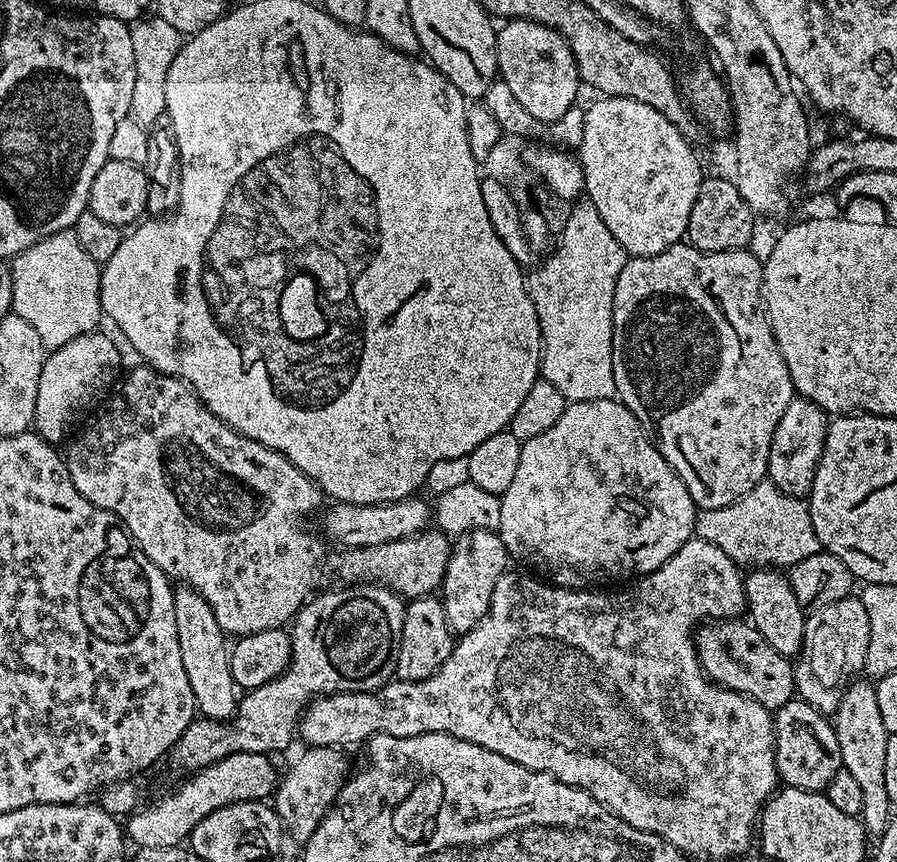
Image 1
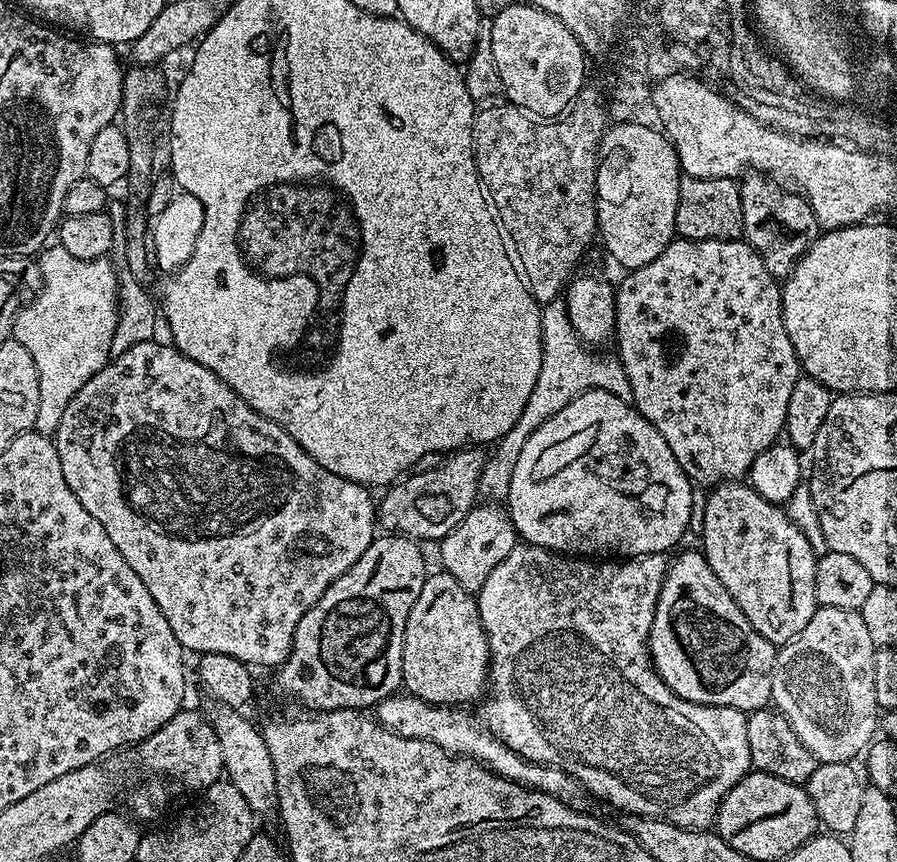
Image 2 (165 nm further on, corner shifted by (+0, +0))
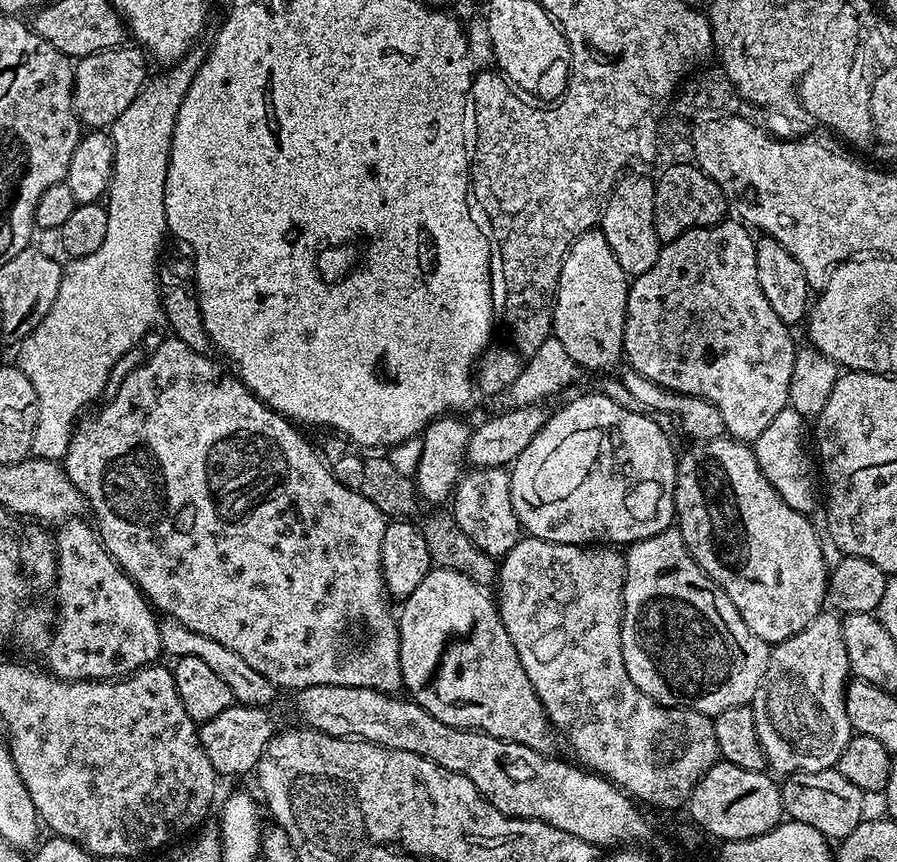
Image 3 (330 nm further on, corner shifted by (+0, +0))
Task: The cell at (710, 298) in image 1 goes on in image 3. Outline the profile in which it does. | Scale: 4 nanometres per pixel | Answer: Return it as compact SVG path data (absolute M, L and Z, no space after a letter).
M725 218L709 228L695 228L677 240L667 241L654 266L631 281L624 355L627 367L650 378L650 382L718 406L725 433L731 439L754 442L778 412L788 407L790 373L798 351L788 332L789 325L774 314L762 286L758 286L753 233L739 219Z

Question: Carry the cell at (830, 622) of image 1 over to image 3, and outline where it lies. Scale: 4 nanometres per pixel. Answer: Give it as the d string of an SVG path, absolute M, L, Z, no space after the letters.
M821 611L806 627L798 630L798 634L786 638L769 651L766 674L762 674L762 682L750 707L754 714L754 730L758 730L758 742L764 751L767 767L773 773L817 772L835 768L842 750L852 741L854 735L844 701L844 689L849 683L850 673L846 642L842 638L842 620L831 611Z

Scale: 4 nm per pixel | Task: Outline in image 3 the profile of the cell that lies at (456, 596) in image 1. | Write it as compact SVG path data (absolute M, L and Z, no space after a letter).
M507 467L502 468L472 468L465 471L456 482L456 487L450 497L450 511L462 533L466 534L474 546L480 548L488 556L502 558L521 539L520 520L514 514L510 486L512 478Z

